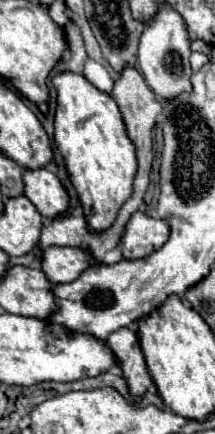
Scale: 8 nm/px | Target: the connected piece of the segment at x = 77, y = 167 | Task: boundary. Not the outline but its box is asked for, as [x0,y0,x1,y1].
[51,72,137,232]

